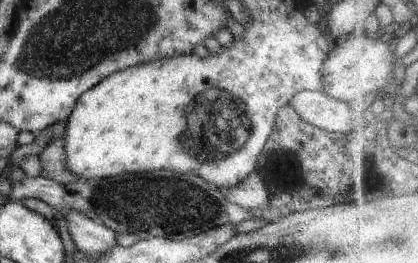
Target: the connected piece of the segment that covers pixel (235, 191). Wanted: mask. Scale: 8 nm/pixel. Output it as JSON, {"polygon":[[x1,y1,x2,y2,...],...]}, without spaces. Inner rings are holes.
{"polygon":[[258,170,252,172,244,181,240,181,233,189,220,189,220,193,228,203,238,207,258,208,270,203,264,173,260,175]]}

